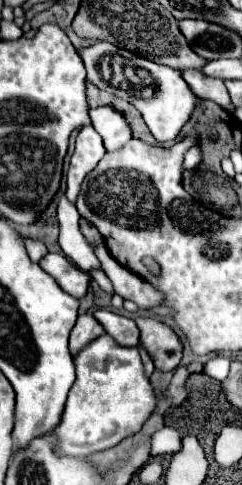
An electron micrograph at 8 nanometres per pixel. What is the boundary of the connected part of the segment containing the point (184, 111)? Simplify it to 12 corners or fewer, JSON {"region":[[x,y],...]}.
{"region":[[134,55],[154,77],[150,99],[132,97],[158,141],[174,141],[196,107],[178,69]]}

